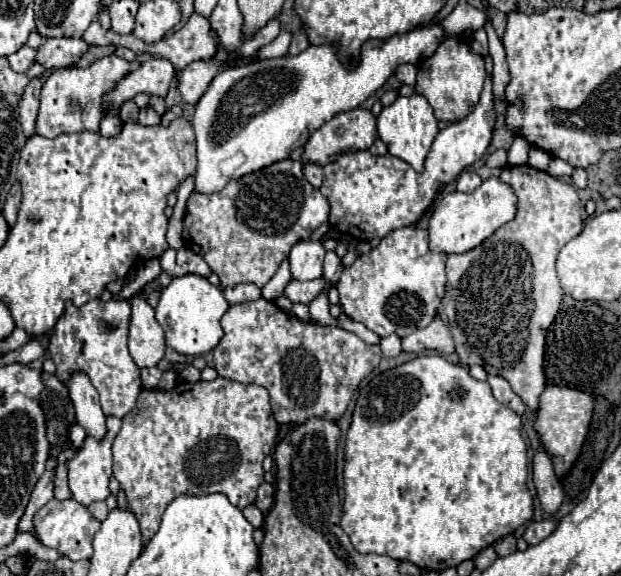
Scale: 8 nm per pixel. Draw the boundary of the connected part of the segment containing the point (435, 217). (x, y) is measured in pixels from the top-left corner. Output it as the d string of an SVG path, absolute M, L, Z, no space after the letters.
M489 178L485 180L475 192L463 194L463 192L449 192L431 212L429 216L429 248L433 252L441 254L463 254L479 246L485 238L489 238L501 224L509 222L515 216L517 198L513 196L513 190L497 180Z

